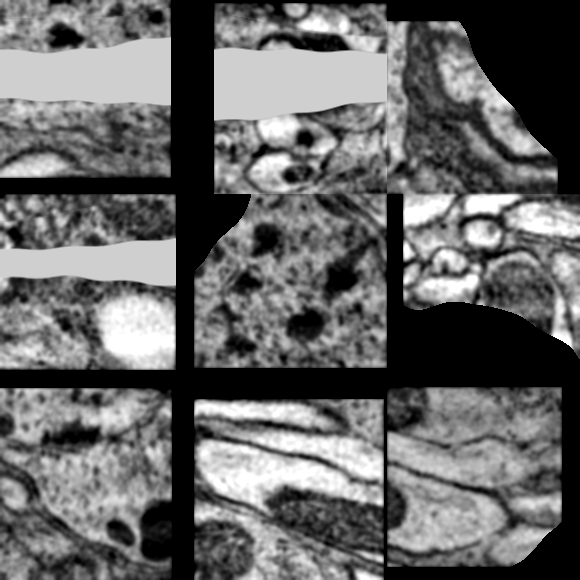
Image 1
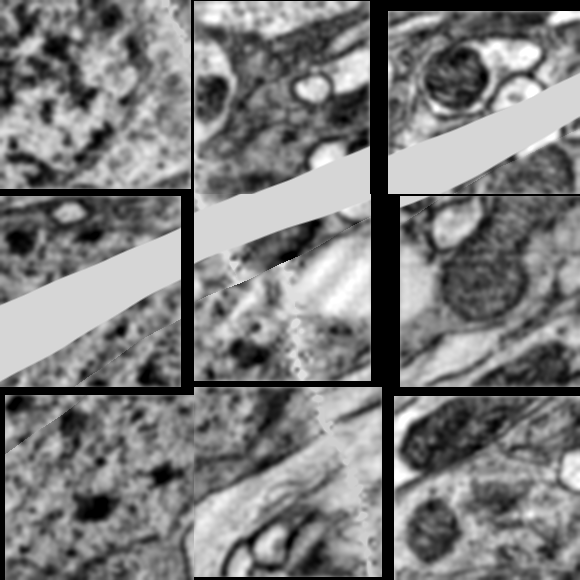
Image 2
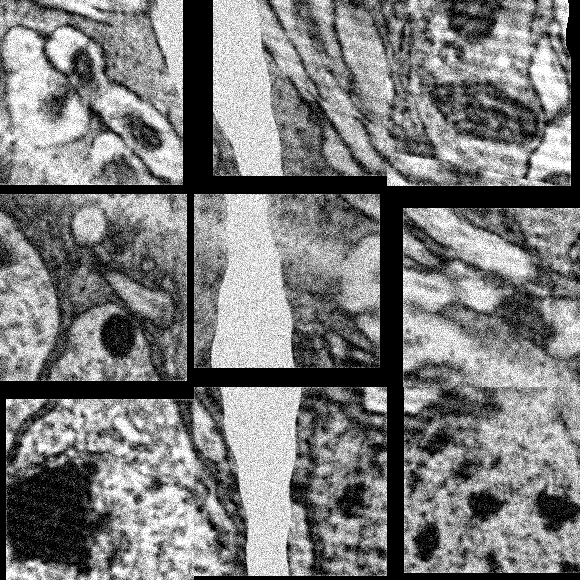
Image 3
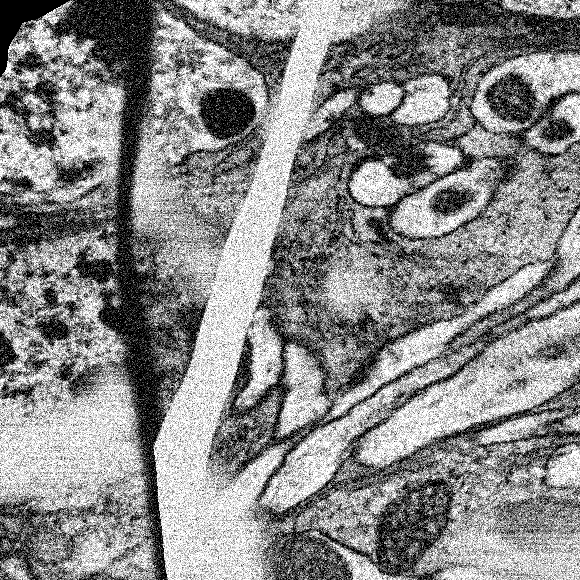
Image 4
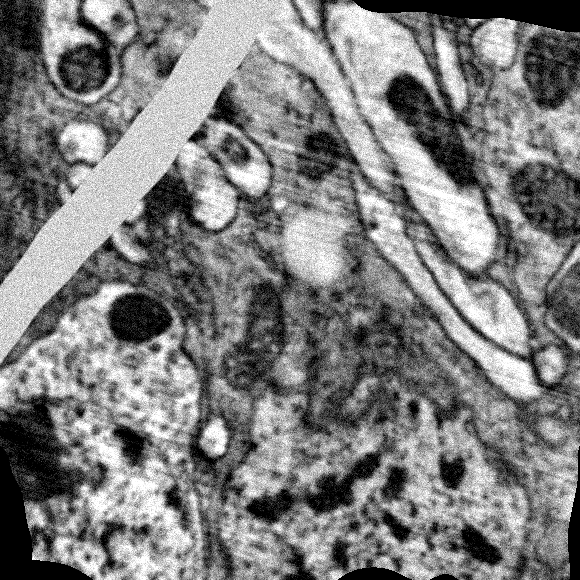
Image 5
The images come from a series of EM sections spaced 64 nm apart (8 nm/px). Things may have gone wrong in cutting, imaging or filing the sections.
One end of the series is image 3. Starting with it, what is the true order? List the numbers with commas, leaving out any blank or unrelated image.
3, 4, 5, 1, 2

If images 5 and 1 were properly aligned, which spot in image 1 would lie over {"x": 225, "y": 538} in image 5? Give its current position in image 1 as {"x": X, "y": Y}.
{"x": 341, "y": 225}

